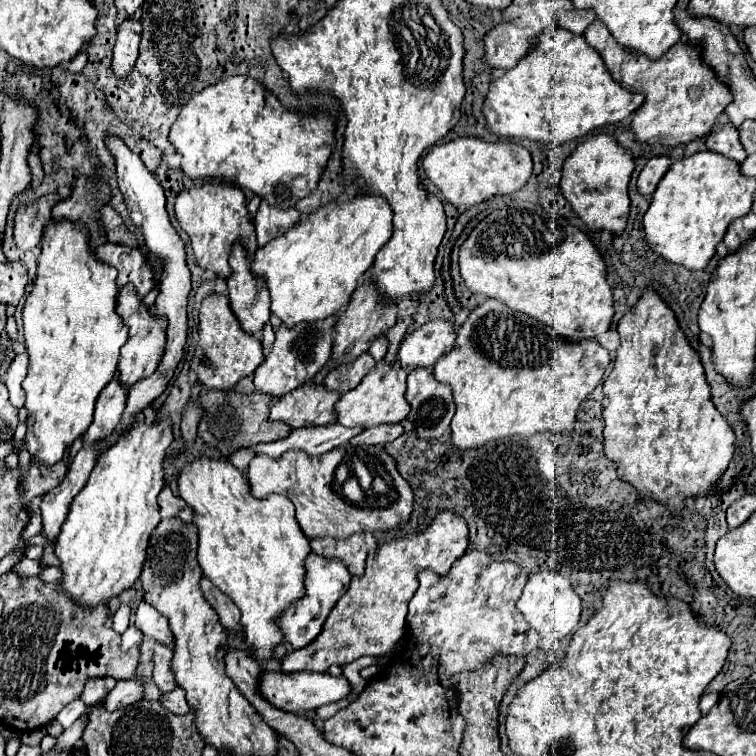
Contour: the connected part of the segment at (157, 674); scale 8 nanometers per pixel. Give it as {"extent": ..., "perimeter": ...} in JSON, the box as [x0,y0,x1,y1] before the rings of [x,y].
{"extent":[152,644,178,692],"perimeter":[[[154,644],[152,650],[154,650],[152,678],[154,678],[156,686],[160,688],[160,692],[172,692],[178,686],[174,680],[174,674],[172,674],[172,650],[164,648],[162,644]]]}

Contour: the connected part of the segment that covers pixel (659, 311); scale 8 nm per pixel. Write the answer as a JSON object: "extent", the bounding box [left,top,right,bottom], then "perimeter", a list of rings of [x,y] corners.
{"extent":[604,288,736,510],"perimeter":[[[646,288],[636,306],[618,322],[618,332],[622,344],[616,352],[614,368],[604,380],[604,396],[608,398],[604,408],[604,452],[616,462],[620,478],[630,482],[642,496],[666,504],[672,510],[682,508],[688,496],[704,496],[720,478],[734,456],[736,436],[712,404],[700,356],[688,344],[674,312],[662,302],[656,290]]]}

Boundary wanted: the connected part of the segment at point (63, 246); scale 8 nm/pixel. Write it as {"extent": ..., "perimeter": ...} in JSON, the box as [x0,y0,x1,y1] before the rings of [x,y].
{"extent":[22,220,128,464],"perimeter":[[[50,220],[42,232],[42,254],[36,268],[36,280],[24,302],[24,336],[28,348],[28,376],[22,382],[26,392],[28,432],[26,448],[44,464],[56,464],[66,446],[70,446],[92,424],[94,402],[100,390],[114,378],[120,348],[128,340],[128,328],[116,312],[116,268],[96,260],[88,246],[90,234],[82,222]]]}

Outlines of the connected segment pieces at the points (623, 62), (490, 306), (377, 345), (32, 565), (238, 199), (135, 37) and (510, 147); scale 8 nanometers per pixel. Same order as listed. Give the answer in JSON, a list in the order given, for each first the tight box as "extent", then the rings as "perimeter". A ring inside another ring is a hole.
[{"extent":[584,20,734,146],"perimeter":[[[594,20],[586,28],[584,38],[592,48],[596,48],[602,54],[612,78],[618,84],[632,92],[646,94],[646,102],[634,112],[632,122],[632,130],[640,142],[664,142],[664,146],[676,146],[704,138],[708,136],[716,118],[734,98],[728,84],[720,80],[718,74],[704,62],[702,50],[692,42],[678,42],[658,60],[650,60],[642,52],[616,42],[604,26],[604,22],[600,20]]]},{"extent":[434,300,610,450],"perimeter":[[[484,300],[460,326],[454,348],[448,350],[434,366],[436,380],[452,386],[456,402],[456,414],[450,424],[454,446],[468,450],[506,436],[532,436],[546,430],[564,432],[574,428],[580,402],[586,400],[588,394],[600,384],[610,362],[608,350],[602,348],[594,338],[572,342],[556,334],[556,330],[548,324],[510,310],[500,300]]]},{"extent":[368,336,388,362],"perimeter":[[[378,336],[378,338],[372,342],[372,346],[370,346],[368,352],[372,354],[372,358],[374,358],[376,362],[380,362],[380,360],[384,358],[384,354],[388,352],[388,340],[386,340],[386,336]]]},{"extent":[14,558,46,578],"perimeter":[[[22,558],[22,562],[14,568],[14,570],[18,570],[18,574],[22,576],[22,578],[26,578],[26,576],[36,576],[36,574],[40,574],[42,570],[46,568],[46,564],[42,564],[40,560],[30,560],[30,558]]]},{"extent":[174,182,258,278],"perimeter":[[[208,182],[200,188],[182,190],[176,196],[174,212],[176,212],[176,220],[178,220],[180,228],[190,238],[190,246],[194,250],[194,256],[196,256],[200,268],[212,270],[216,276],[226,278],[228,274],[232,274],[230,266],[228,266],[228,252],[238,238],[242,238],[242,242],[246,244],[248,258],[258,248],[254,224],[246,210],[246,196],[240,188],[234,188],[228,182]],[[244,216],[246,216],[246,224],[244,224]]]},{"extent":[114,18,142,78],"perimeter":[[[128,18],[118,26],[118,40],[114,46],[114,74],[118,78],[126,78],[130,68],[138,58],[138,44],[140,44],[142,24],[136,18]]]},{"extent":[422,136,532,208],"perimeter":[[[464,136],[434,146],[422,160],[422,166],[448,202],[470,208],[486,198],[518,192],[532,174],[532,156],[516,142],[486,142],[474,136]]]}]

